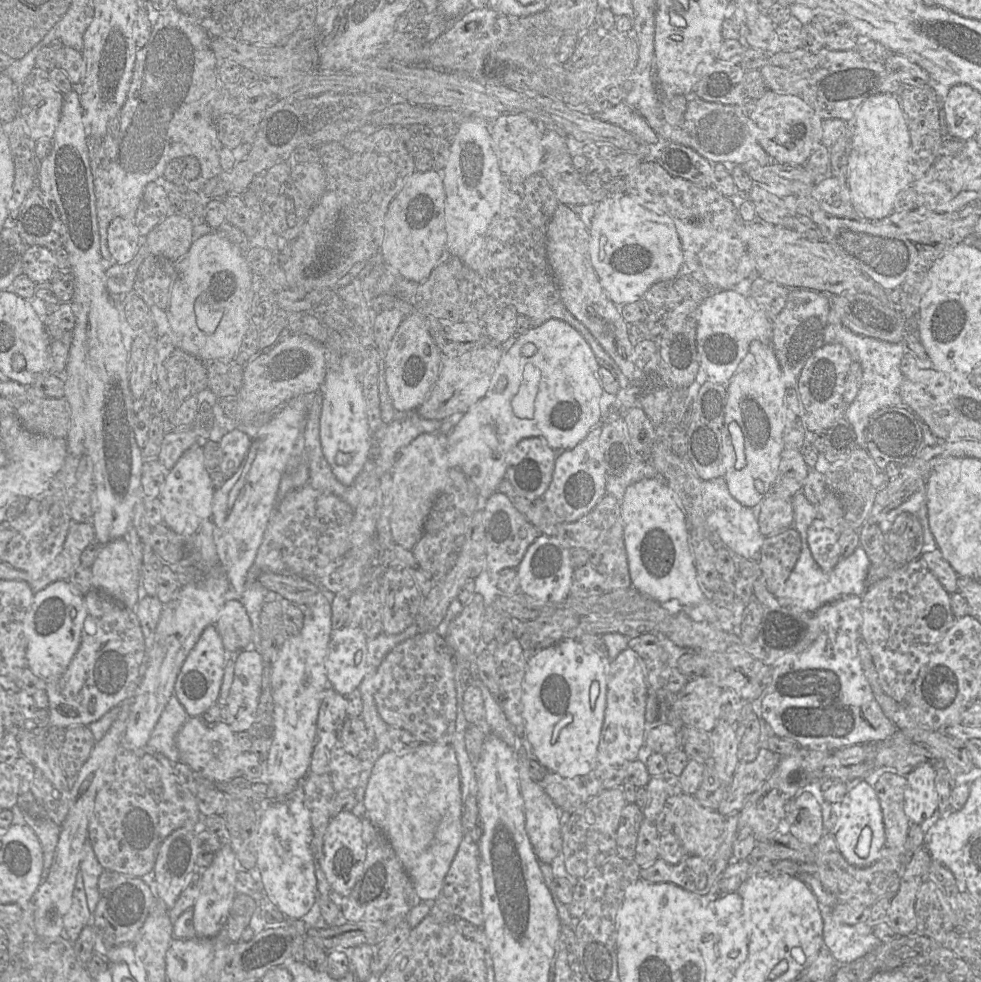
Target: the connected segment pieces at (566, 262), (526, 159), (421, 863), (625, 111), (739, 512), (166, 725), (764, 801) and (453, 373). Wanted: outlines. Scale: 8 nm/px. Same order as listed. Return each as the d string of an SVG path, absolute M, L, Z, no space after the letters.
M559 203L546 232L546 249L549 268L557 282L560 301L580 321L617 364L628 379L636 379L633 345L629 340L628 324L603 290L593 269L589 254L589 232L571 207Z
M503 114L491 123L491 138L500 170L505 175L539 174L543 160L543 131L534 119L521 114Z
M420 743L412 751L393 752L387 750L375 763L363 801L360 803L358 813L368 818L383 833L392 845L404 869L412 880L414 890L420 901L432 903L441 896L445 876L450 868L452 860L463 839L464 829L462 826L463 804L461 799L460 774L456 753L451 744Z
M623 101L617 105L610 106L603 112L593 115L603 121L621 127L643 144L653 144L657 140L655 130Z
M723 477L702 481L702 506L706 522L729 551L759 561L764 536L759 530L758 521L751 508L743 506L730 495Z
M173 695L163 710L145 750L161 753L173 763L181 761L176 738L189 717L180 701Z
M800 747L790 755L782 756L764 783L744 801L739 810L738 828L750 826L756 841L777 832L780 821L785 817L786 804L811 782L821 781L824 761L832 751Z
M487 344L457 357L446 357L436 384L416 412L423 418L440 421L452 415L465 413L488 390L503 354L500 345Z

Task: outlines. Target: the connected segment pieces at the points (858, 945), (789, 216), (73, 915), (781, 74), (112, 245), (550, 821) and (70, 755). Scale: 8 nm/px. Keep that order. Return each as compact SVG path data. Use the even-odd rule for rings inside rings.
M818 903L823 920L823 941L838 964L848 964L872 951L881 941L874 935L872 924L847 925L836 921L832 907Z
M755 183L749 190L748 198L755 206L757 221L793 228L793 216L801 215L790 213L783 198Z
M79 869L72 896L72 905L64 920L64 936L74 943L90 921L91 914L87 904L84 880Z
M826 46L817 52L810 52L802 47L792 51L776 51L770 53L767 61L759 69L768 90L782 94L795 95L804 100L821 119L840 118L849 121L855 115L861 103L868 97L878 93L891 93L898 96L903 86L885 67L884 63L863 59L856 49L837 51Z
M121 217L114 218L107 231L107 245L113 262L130 262L138 253L142 239L134 221Z
M518 755L517 769L526 832L538 860L550 865L562 852L560 811L540 783L531 778L526 760L519 761Z
M76 726L66 730L65 742L60 749L60 763L68 779L76 778L95 744L96 740L89 726Z

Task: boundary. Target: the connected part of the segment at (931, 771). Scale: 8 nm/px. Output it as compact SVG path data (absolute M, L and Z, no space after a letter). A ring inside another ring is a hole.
M922 763L906 776L904 811L910 824L921 825L938 807L935 763Z

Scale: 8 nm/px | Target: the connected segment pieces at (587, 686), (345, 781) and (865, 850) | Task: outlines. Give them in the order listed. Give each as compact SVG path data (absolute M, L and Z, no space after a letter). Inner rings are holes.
M563 640L552 647L540 651L531 658L528 658L523 679L521 713L526 730L526 736L532 745L533 751L538 761L546 768L547 771L555 772L562 777L574 777L587 774L596 767L597 748L599 745L607 703L607 662L608 661L603 660L596 653L586 649L578 640Z
M340 745L330 750L329 773L337 793L354 791L359 783L361 769L360 759Z
M866 781L848 791L841 801L834 837L844 859L855 867L870 866L882 855L885 847L883 813L875 789Z

